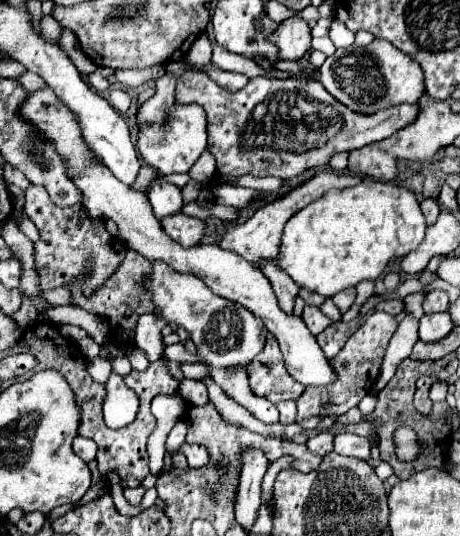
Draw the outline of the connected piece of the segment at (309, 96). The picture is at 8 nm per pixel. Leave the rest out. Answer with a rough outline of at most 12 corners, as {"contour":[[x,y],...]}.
{"contour":[[182,61],[208,111],[216,183],[294,177],[382,141],[414,105],[354,113],[312,77],[218,87]]}

